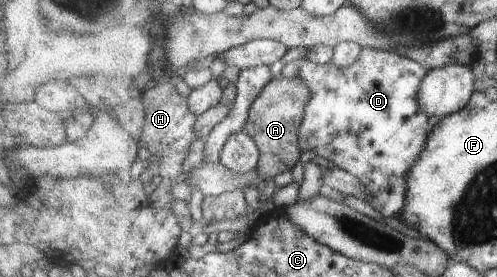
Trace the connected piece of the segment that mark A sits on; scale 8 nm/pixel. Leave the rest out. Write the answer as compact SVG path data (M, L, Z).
M277 76L265 86L261 95L251 104L244 131L255 139L255 143L258 143L261 157L255 171L262 182L291 171L299 163L303 150L298 131L305 119L305 111L307 111L307 103L311 101L311 95L313 95L311 88L303 79L297 76L286 79Z

